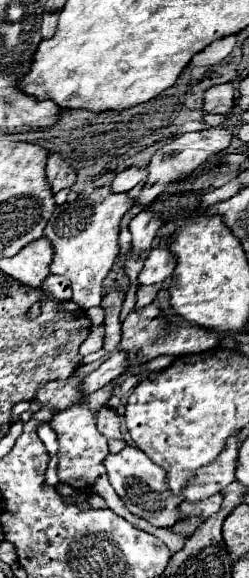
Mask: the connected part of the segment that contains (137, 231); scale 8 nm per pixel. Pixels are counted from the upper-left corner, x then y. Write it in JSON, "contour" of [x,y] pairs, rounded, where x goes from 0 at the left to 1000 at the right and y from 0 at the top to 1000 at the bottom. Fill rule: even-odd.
{"contour":[[[578,363],[554,374],[530,377],[514,398],[530,401],[530,439],[570,439],[610,429],[610,419],[627,412],[635,394],[667,384],[651,370],[627,370],[610,363]]]}

